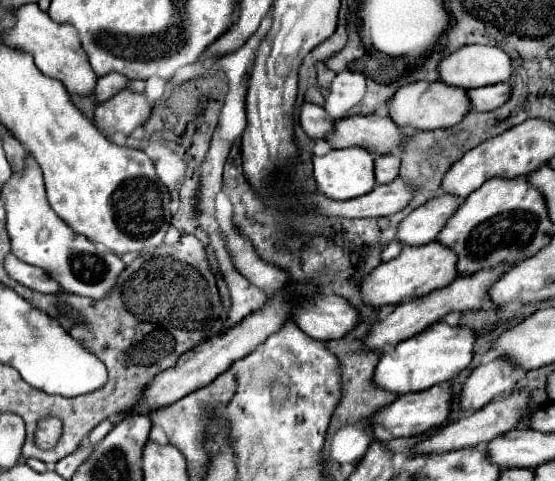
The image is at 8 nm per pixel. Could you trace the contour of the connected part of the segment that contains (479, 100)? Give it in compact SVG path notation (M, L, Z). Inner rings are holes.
M495 83L495 85L489 85L489 87L479 87L479 89L473 89L473 91L467 91L467 95L469 95L471 109L493 111L509 99L509 91L511 91L509 83Z

